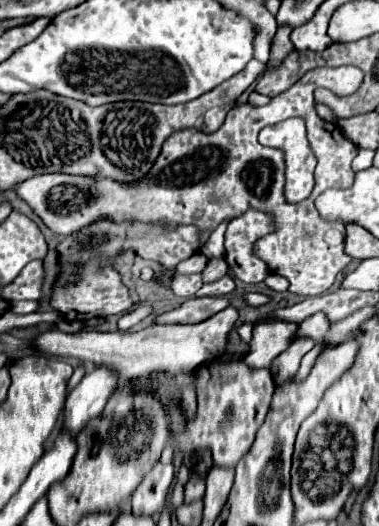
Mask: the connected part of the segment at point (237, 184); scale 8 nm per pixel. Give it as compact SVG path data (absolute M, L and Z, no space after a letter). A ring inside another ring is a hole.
M339 66L339 68L315 68L309 70L301 80L297 80L287 92L271 98L267 106L253 108L251 104L235 106L229 116L225 118L223 126L213 134L203 134L199 130L181 130L175 132L171 138L165 140L163 150L151 168L151 172L139 180L133 186L123 186L113 180L95 180L95 178L83 178L83 176L67 176L67 174L43 174L33 176L17 186L17 196L29 204L29 208L39 218L75 218L77 222L91 224L99 218L111 218L111 220L165 220L169 226L179 224L195 224L199 230L215 230L221 220L235 218L243 214L247 208L263 210L271 216L275 216L275 232L267 234L265 238L257 240L255 254L267 262L269 272L281 274L289 280L289 292L303 294L303 296L319 296L331 288L335 282L335 276L351 262L351 258L345 254L345 226L339 222L327 222L319 216L315 208L315 198L325 192L327 188L349 188L353 184L355 172L351 170L351 162L357 156L359 148L343 136L337 124L323 122L315 110L313 110L313 90L319 84L341 84L341 86L361 86L363 72L355 66ZM293 116L301 116L307 120L307 138L311 142L311 148L317 158L315 168L315 186L309 198L291 204L285 200L283 186L285 186L285 160L281 158L281 152L275 148L265 148L257 142L259 130L265 126L265 122L281 122Z

